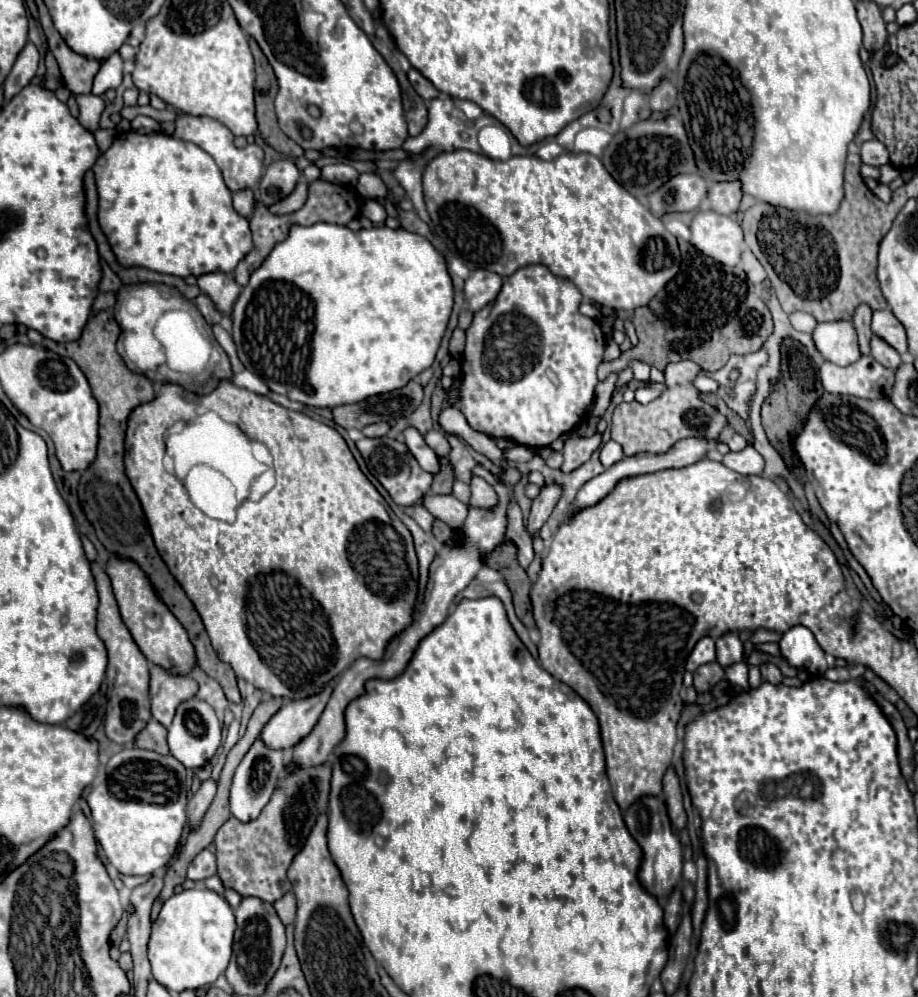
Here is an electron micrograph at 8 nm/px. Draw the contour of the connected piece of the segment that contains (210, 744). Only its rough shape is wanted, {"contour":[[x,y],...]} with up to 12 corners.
{"contour":[[197,697],[169,727],[171,755],[203,767],[221,743],[215,711]]}

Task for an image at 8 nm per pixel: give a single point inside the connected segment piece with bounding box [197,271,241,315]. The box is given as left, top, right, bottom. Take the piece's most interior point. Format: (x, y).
(222, 289)

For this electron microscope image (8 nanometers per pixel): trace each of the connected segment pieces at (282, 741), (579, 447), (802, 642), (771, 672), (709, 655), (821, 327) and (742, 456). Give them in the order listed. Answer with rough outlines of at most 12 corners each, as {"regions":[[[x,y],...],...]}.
{"regions":[[[325,691],[287,701],[263,727],[269,749],[299,745],[317,725],[329,701]],[[601,433],[571,437],[563,449],[563,471],[583,465],[601,447]],[[803,625],[781,637],[791,667],[813,675],[827,671],[823,649]],[[761,665],[763,681],[779,685],[781,671],[775,665]],[[703,637],[687,659],[687,671],[715,661],[715,639]],[[849,321],[817,323],[813,341],[823,359],[851,365],[861,357]],[[751,445],[727,453],[723,465],[761,475],[765,461]]]}

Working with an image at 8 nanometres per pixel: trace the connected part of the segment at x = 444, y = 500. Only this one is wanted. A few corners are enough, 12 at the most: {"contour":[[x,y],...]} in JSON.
{"contour":[[427,493],[421,505],[451,527],[461,527],[467,505],[453,495]]}

